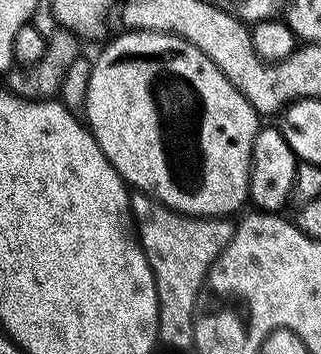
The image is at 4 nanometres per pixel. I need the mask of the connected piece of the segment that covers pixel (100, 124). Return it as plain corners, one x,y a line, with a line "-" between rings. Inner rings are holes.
127,29
124,35
117,36
99,56
94,56
87,90
86,111
85,123
91,136
97,141
113,169
123,178
124,183
136,192
151,195
165,206
172,207
174,211
180,211
182,215
193,215
201,219
231,217
234,211
244,210
243,203
245,207
249,199
251,154
261,126
261,116
253,109
253,105
249,105
249,101
245,101
245,97
229,81
229,77
225,77
225,73
221,73
221,69
217,69
217,65
213,65
213,61
209,61
209,57
201,53
201,49
197,49
197,45
193,45
182,35
170,35
167,31
150,29

